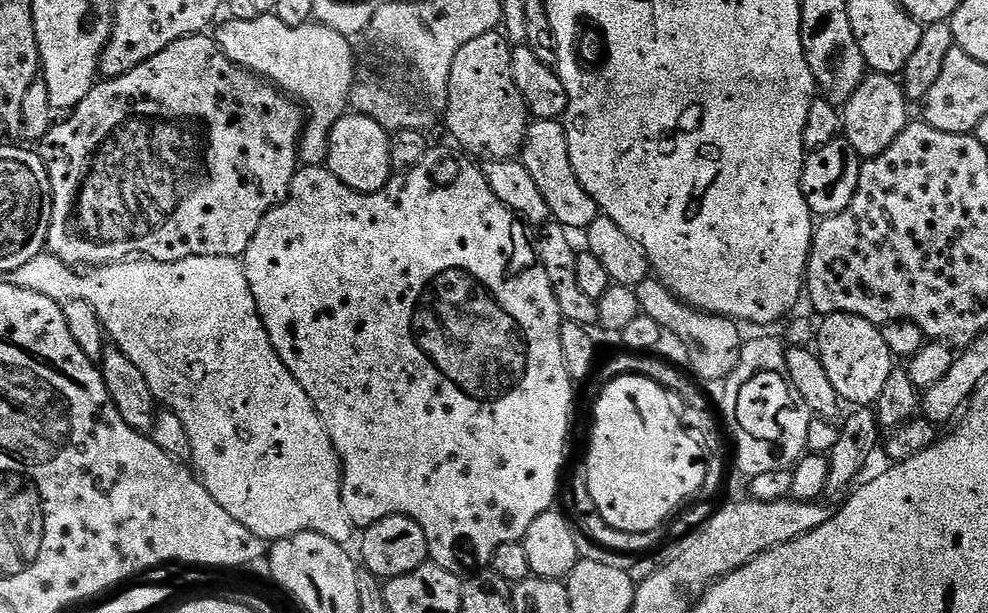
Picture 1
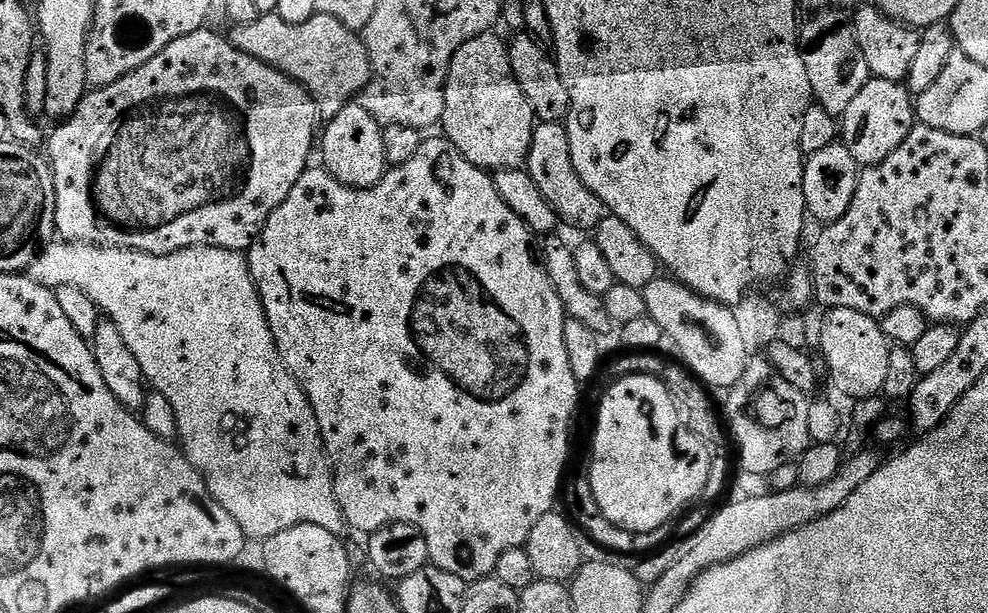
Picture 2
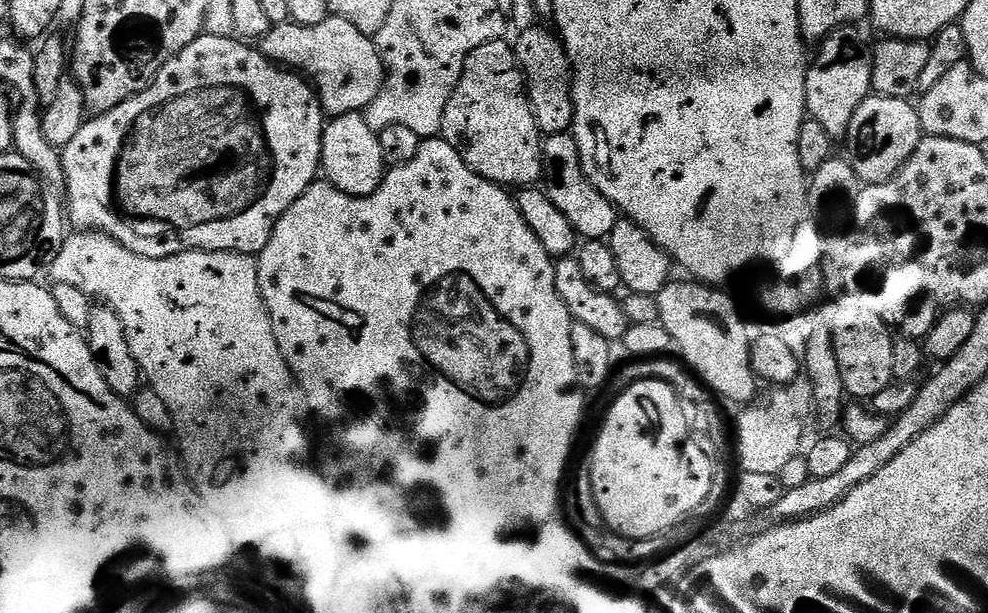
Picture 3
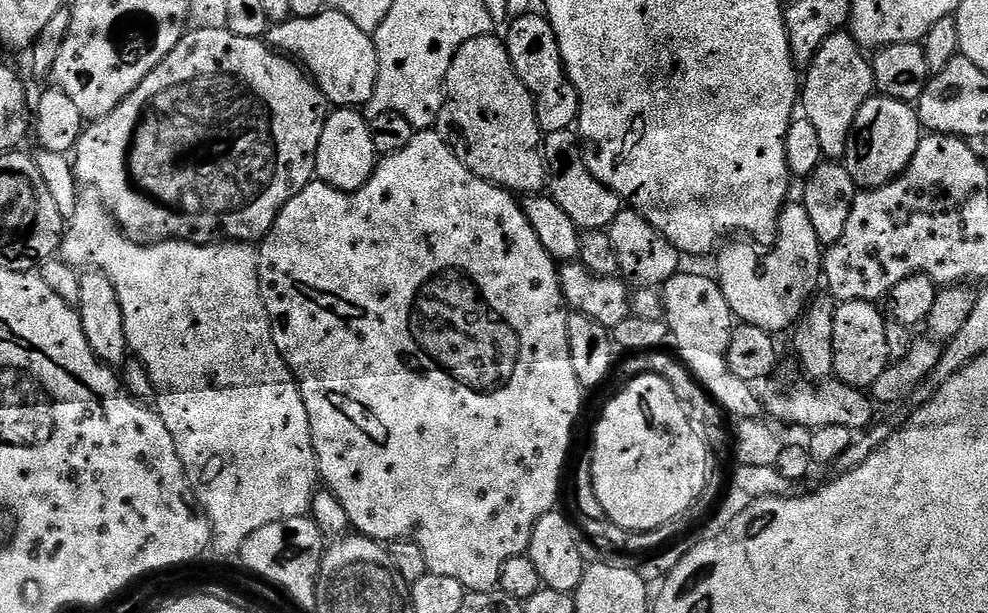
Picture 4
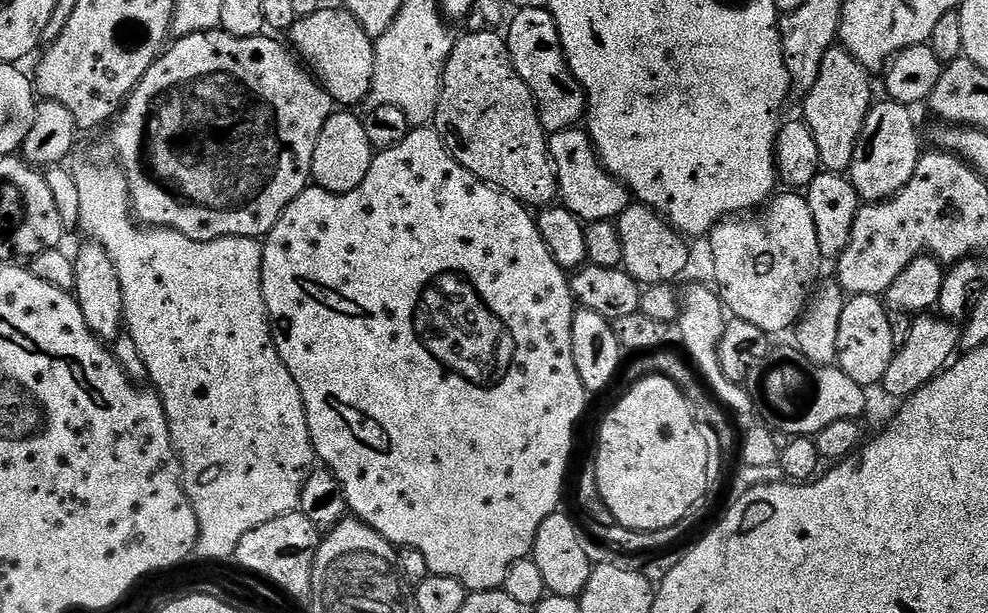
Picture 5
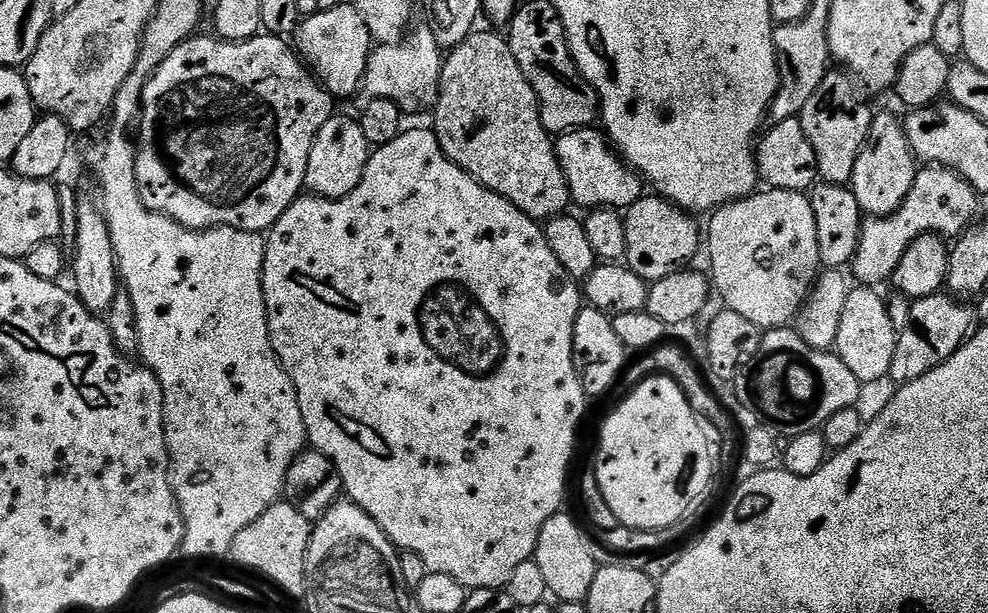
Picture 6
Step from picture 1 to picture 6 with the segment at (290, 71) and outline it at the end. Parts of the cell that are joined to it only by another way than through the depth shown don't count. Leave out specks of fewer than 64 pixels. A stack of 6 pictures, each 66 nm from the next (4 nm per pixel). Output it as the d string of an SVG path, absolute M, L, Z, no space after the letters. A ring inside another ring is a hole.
M343 2L333 9L319 11L307 17L294 33L294 47L312 75L333 98L352 98L360 91L374 41L363 21L362 13L352 2Z

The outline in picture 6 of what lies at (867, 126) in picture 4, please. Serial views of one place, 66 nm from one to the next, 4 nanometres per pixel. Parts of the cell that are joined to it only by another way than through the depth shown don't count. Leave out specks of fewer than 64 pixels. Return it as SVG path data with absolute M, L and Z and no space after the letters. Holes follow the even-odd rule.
M877 111L873 115L866 142L858 154L858 162L854 162L850 185L854 198L858 198L861 213L868 218L894 214L894 210L906 202L906 194L910 194L910 186L914 186L917 171L918 161L912 155L901 117Z

